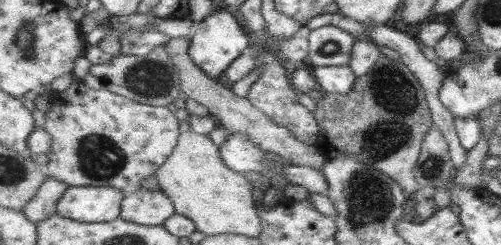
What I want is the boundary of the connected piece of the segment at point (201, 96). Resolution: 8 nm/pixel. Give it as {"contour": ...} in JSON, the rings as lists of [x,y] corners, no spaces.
{"contour":[[[176,37],[172,38],[167,44],[168,51],[173,57],[173,62],[175,62],[175,68],[179,72],[179,80],[181,80],[181,87],[179,88],[181,88],[181,92],[197,100],[199,104],[203,104],[211,112],[211,116],[214,115],[220,120],[221,125],[227,132],[247,134],[255,146],[259,146],[265,152],[279,155],[284,162],[292,165],[310,166],[323,171],[329,156],[320,151],[320,146],[307,146],[305,142],[297,140],[287,128],[279,126],[277,122],[271,120],[271,117],[263,114],[259,108],[255,108],[246,97],[237,96],[226,83],[210,78],[191,59],[190,42],[187,39],[187,37]]]}

